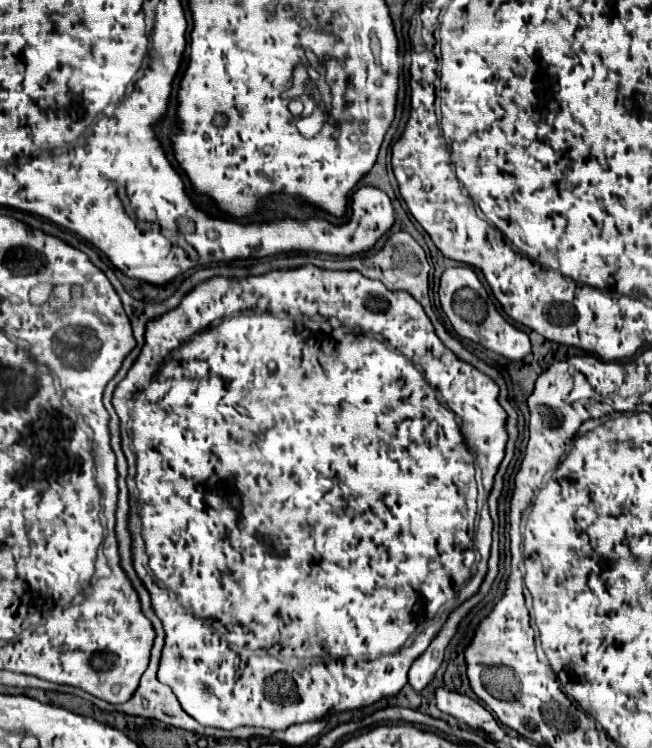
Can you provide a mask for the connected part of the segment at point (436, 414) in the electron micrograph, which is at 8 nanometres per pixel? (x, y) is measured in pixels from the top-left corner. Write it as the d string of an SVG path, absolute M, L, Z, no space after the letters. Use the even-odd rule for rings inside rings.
M302 266L302 268L296 268L296 270L288 270L288 272L274 270L274 272L268 272L268 274L264 274L264 276L250 276L250 278L246 278L246 280L210 278L210 280L202 282L200 286L196 286L196 288L180 302L180 306L178 306L176 310L166 312L164 316L160 316L158 320L154 320L154 322L150 322L150 324L146 326L146 346L142 348L142 354L138 356L138 360L134 362L134 366L128 370L126 378L118 384L116 392L114 392L114 398L112 398L112 404L114 404L116 414L120 416L120 424L122 424L122 450L124 450L124 454L126 454L130 474L136 476L134 486L138 484L140 502L142 502L142 522L138 522L138 528L132 532L132 552L138 554L138 556L142 556L140 550L142 550L142 544L146 542L146 552L148 552L148 556L150 556L150 568L152 568L152 572L156 574L156 578L162 580L164 586L170 590L170 592L168 592L168 590L160 588L158 582L148 574L148 568L142 568L142 558L136 556L136 560L134 560L136 574L140 576L140 580L144 582L144 586L148 588L148 592L150 592L150 596L152 596L152 606L154 606L154 610L156 610L156 614L158 614L158 618L162 620L164 630L166 630L166 644L164 644L164 650L162 650L158 680L174 690L174 694L178 696L182 708L184 708L194 720L198 720L202 726L224 728L224 730L232 730L232 728L238 728L238 726L264 726L264 728L272 728L272 730L284 730L284 728L288 728L290 724L320 720L320 718L324 718L324 716L328 716L328 714L332 714L332 712L342 712L342 710L350 710L350 708L370 706L370 704L378 702L378 700L384 698L384 696L394 696L394 694L398 694L398 692L402 690L402 686L408 682L408 668L410 668L410 664L414 662L416 656L420 656L420 654L428 648L432 636L438 632L440 624L444 622L446 614L450 612L450 610L442 610L442 614L434 618L434 614L438 612L438 608L440 608L444 602L448 602L458 590L460 590L460 592L458 592L458 598L456 598L454 606L460 604L460 602L464 602L466 598L470 598L470 596L478 590L480 582L483 581L487 574L487 562L492 543L493 521L489 514L488 505L486 504L490 491L484 491L483 489L488 488L488 490L490 490L490 488L492 488L492 480L494 480L496 470L498 470L498 466L500 466L500 462L502 462L502 458L504 458L504 448L506 448L506 440L508 440L508 434L506 434L506 430L504 430L506 412L504 412L502 406L498 404L498 388L496 388L494 380L492 380L490 376L478 372L474 366L462 362L452 350L448 350L448 348L440 342L440 338L434 334L434 326L432 326L430 318L426 318L424 308L422 308L410 294L406 294L406 292L390 292L382 282L364 278L360 272L332 272L332 270L320 270L320 268L316 268L316 266ZM164 358L168 358L168 360L166 360L162 372L158 374L158 378L156 378L148 388L140 390L142 382L150 382L150 380L154 378L154 374L156 374L156 370L160 368L160 362L164 362ZM436 392L440 392L440 394L442 394L442 400L448 404L448 408L450 408L452 412L456 412L456 416L460 416L460 420L462 420L462 432L460 432L460 428L458 428L458 424L456 424L454 414L438 400ZM128 414L132 414L132 422L130 422L130 426L132 426L132 442L130 442L130 432L128 432L128 420L130 420ZM460 434L464 434L468 446L464 444L464 438L460 438ZM476 482L478 489L477 504L480 512L474 544L479 561L476 574L470 576L468 554L470 554L470 550L472 550L472 536L474 536ZM230 546L232 546L232 550L236 548L236 554L232 556L232 562L226 560L228 554L230 554ZM178 600L180 600L180 602L188 602L192 610L184 608ZM238 648L258 650L254 656L262 656L264 662L250 662L250 660L256 660L256 658L246 658L246 660L242 660ZM290 658L298 662L298 664L296 664L296 666L298 666L296 670L294 670L294 666L292 666L290 662L284 662L284 660L290 660Z

